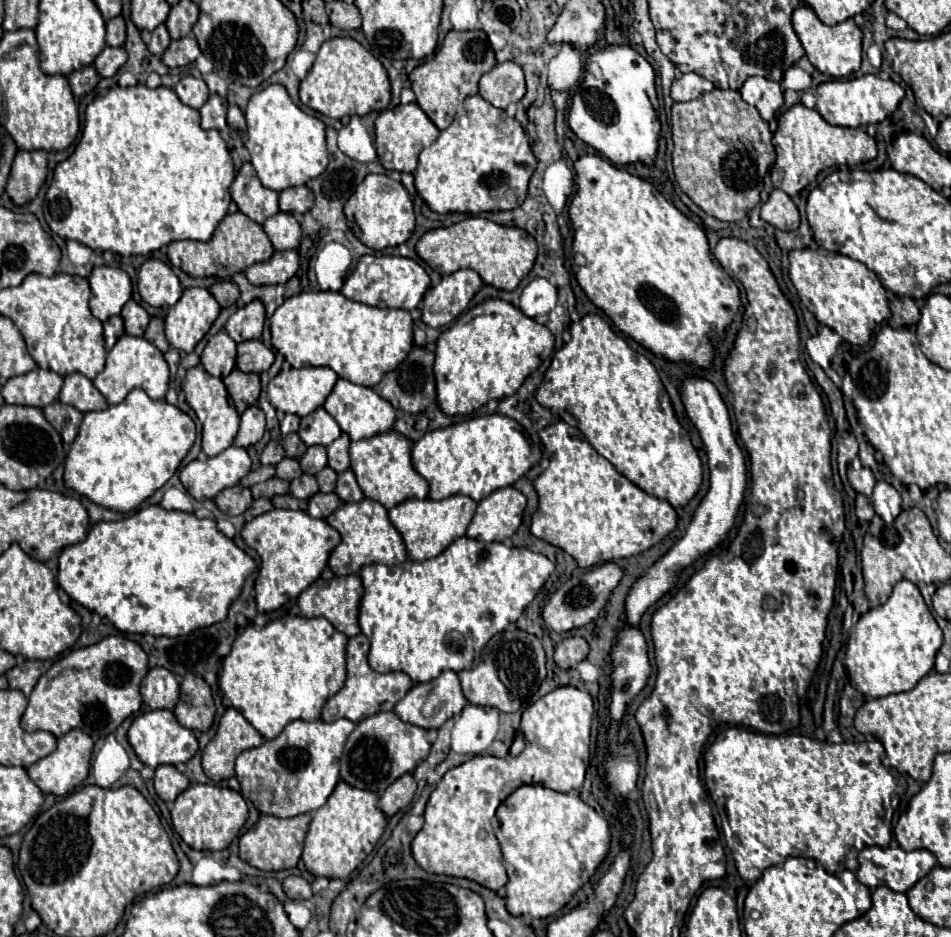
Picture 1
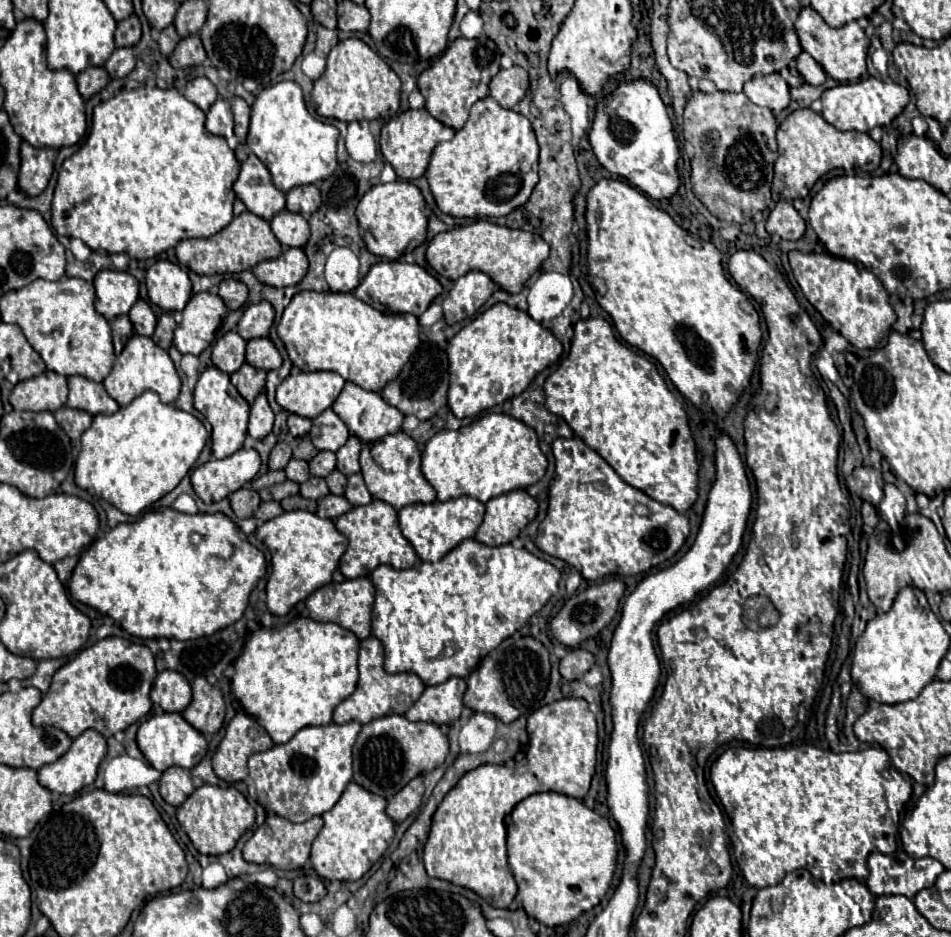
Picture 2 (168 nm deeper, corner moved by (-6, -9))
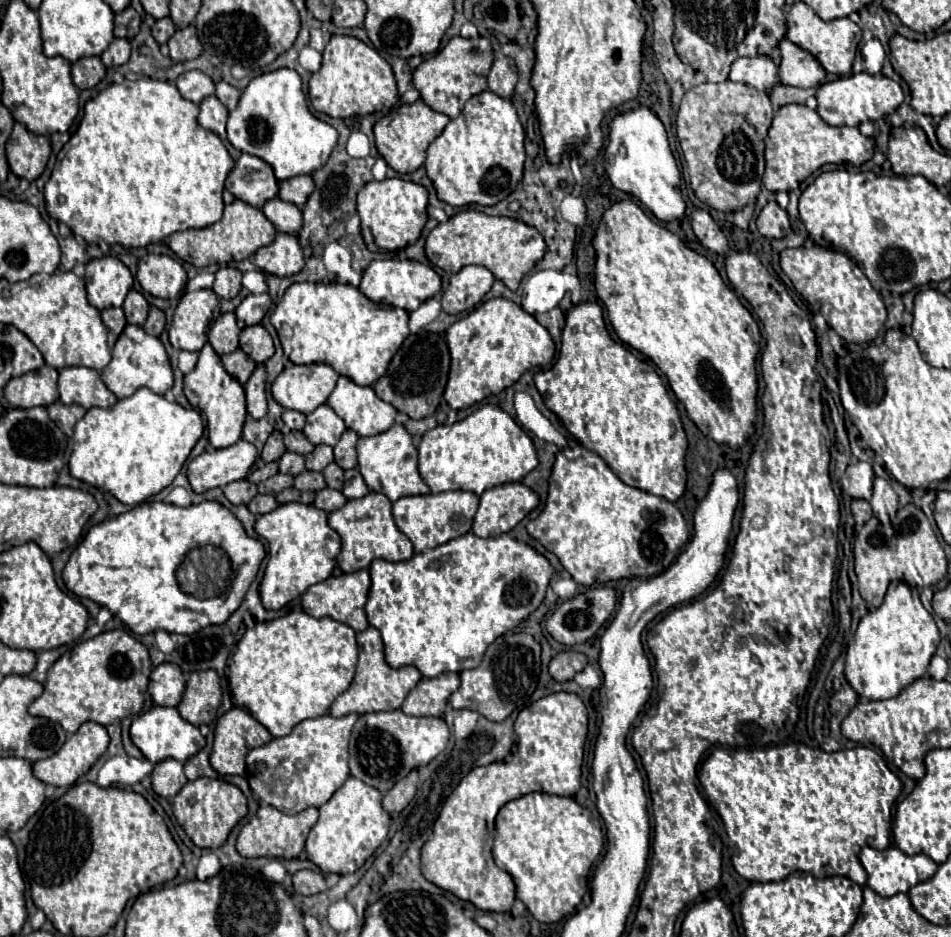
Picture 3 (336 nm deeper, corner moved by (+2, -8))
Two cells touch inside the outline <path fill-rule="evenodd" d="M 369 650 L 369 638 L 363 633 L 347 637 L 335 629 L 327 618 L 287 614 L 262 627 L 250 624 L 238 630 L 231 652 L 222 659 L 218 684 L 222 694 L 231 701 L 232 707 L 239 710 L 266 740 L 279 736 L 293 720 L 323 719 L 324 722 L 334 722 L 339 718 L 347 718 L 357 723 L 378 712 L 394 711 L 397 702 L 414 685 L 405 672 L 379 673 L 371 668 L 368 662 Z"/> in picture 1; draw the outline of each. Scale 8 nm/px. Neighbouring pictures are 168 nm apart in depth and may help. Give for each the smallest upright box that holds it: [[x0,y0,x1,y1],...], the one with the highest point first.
[[218,614,347,740],[320,633,413,723]]

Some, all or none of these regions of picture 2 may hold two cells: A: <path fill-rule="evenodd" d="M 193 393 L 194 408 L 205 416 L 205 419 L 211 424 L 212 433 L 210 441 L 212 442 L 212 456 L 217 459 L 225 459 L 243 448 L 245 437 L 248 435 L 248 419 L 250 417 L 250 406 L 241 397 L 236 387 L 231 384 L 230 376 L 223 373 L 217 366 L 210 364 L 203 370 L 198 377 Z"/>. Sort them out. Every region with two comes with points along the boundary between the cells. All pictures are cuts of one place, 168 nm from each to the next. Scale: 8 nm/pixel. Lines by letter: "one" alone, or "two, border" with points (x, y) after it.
A: one

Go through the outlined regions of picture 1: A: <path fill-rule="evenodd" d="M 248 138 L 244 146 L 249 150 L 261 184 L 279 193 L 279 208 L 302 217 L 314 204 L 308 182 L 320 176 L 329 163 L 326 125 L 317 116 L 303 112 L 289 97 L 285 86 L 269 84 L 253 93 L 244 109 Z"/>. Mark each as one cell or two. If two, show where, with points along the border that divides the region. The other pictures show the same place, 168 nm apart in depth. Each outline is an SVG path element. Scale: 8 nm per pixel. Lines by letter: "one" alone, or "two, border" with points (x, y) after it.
A: two, border (307, 185), (293, 185), (278, 192)

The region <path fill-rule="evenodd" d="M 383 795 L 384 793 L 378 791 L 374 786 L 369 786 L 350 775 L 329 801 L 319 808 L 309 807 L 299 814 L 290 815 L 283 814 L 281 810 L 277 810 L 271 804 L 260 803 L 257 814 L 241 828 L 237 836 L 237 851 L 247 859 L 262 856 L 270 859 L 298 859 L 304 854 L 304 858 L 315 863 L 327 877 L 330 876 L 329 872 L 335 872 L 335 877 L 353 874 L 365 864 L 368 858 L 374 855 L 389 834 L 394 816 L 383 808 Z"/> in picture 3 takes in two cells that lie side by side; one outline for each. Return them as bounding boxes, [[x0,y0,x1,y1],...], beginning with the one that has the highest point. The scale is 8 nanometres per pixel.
[[304,776,394,877],[237,803,319,859]]

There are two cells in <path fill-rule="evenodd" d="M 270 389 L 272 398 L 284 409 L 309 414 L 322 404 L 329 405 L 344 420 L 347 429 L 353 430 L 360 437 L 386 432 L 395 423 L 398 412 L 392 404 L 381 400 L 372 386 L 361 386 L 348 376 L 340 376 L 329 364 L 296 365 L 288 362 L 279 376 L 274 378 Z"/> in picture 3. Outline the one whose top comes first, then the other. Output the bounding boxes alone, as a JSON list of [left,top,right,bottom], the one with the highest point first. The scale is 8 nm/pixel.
[[270,362,339,414],[326,376,398,437]]

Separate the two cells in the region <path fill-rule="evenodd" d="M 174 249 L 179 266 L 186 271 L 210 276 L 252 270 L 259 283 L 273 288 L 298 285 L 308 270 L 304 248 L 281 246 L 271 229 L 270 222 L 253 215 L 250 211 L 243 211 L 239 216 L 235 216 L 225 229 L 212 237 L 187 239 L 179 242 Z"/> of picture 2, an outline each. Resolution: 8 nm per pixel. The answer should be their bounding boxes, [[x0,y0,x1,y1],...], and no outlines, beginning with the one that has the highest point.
[[174,211,284,276],[252,248,308,288]]

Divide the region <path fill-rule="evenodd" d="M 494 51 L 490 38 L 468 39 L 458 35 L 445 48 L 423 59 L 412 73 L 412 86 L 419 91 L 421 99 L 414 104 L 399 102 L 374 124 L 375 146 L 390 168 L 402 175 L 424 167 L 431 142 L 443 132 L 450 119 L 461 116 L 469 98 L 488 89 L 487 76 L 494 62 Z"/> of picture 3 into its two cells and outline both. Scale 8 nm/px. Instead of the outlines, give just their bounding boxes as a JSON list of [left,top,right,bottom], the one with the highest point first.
[[412,35,494,119],[374,99,449,175]]

